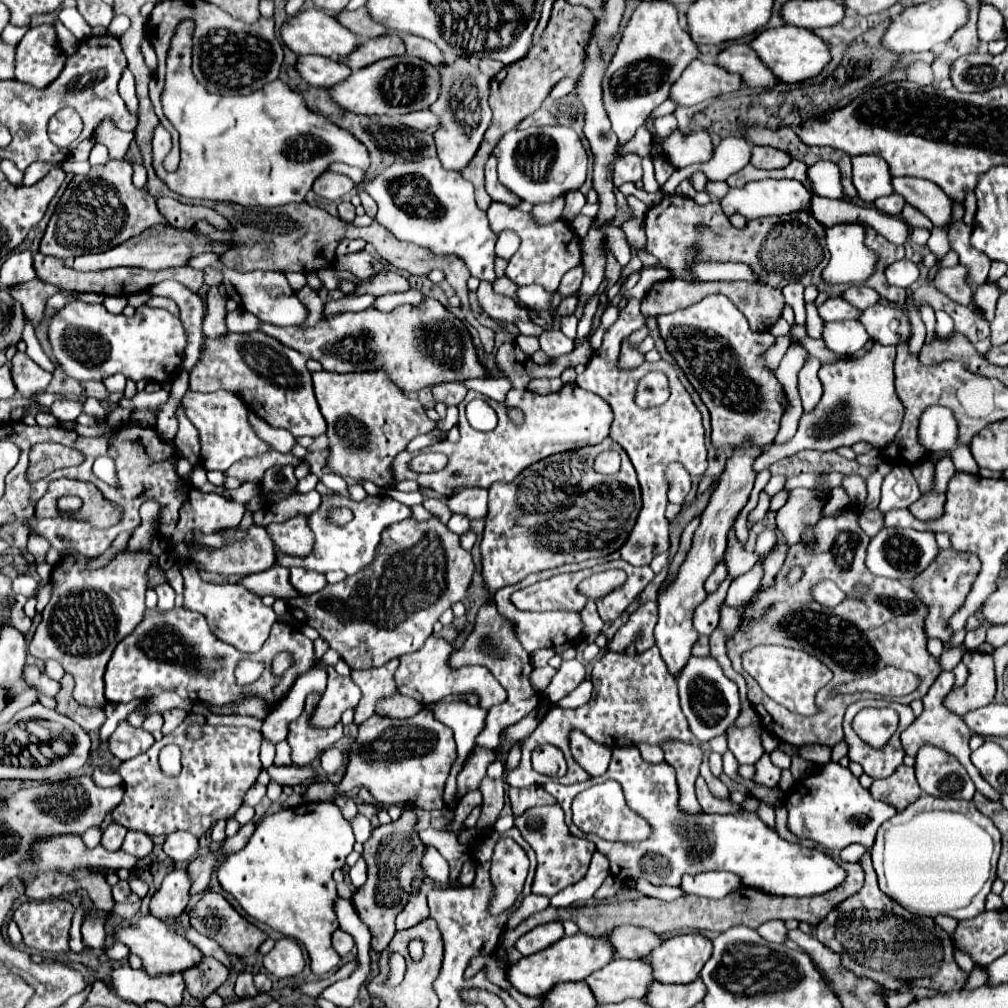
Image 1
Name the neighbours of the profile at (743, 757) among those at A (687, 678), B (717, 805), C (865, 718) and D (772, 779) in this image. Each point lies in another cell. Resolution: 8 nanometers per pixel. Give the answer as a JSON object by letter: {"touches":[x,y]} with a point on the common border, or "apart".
{"A":{"touches":[727,727]},"B":"apart","C":"apart","D":{"touches":[759,758]}}

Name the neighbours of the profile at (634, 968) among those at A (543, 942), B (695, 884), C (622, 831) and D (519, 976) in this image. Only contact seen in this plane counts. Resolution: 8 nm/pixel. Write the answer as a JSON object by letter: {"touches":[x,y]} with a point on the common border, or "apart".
{"A":"apart","B":"apart","C":"apart","D":{"touches":[601,968]}}

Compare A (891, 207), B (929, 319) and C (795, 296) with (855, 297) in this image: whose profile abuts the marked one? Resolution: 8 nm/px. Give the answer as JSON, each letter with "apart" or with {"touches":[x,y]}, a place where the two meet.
{"A":"apart","B":"apart","C":"apart"}

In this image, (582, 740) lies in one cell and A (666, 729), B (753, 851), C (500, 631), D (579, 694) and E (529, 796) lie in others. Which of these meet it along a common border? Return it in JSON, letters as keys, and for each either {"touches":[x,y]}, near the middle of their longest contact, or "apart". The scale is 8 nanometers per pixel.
{"A":{"touches":[571,751]},"B":{"touches":[607,766]},"C":"apart","D":"apart","E":"apart"}

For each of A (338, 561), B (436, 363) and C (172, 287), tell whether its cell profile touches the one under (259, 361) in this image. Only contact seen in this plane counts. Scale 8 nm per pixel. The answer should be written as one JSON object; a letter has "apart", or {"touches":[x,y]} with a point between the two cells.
{"A":"apart","B":{"touches":[283,344]},"C":{"touches":[200,357]}}

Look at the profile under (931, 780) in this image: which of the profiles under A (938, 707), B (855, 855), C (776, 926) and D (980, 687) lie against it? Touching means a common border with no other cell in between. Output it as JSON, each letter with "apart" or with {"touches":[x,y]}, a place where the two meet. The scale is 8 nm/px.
{"A":{"touches":[954,756]},"B":"apart","C":"apart","D":"apart"}

